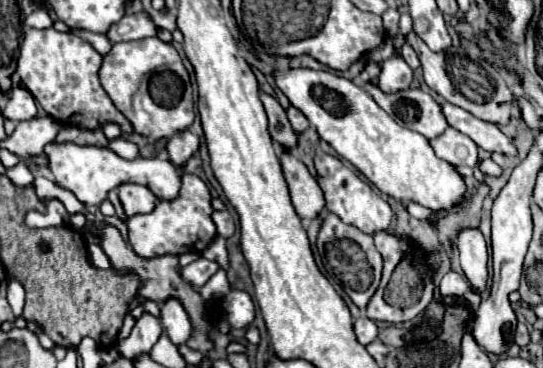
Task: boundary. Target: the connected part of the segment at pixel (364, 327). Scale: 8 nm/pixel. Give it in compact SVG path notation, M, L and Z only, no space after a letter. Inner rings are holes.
M361 316L361 318L357 318L355 320L355 324L353 324L353 328L355 328L355 336L357 336L357 342L359 344L369 344L369 342L373 342L375 338L377 338L377 334L379 334L379 328L375 326L375 322L373 320L369 320L367 316Z

